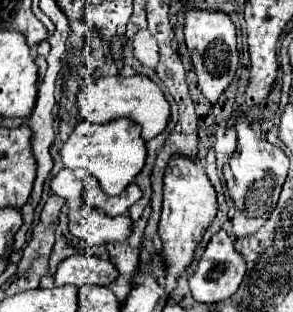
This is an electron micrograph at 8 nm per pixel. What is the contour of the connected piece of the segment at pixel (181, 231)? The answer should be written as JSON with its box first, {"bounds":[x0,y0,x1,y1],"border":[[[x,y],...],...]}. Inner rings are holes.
{"bounds":[160,154,216,276],"border":[[[174,154],[164,170],[164,206],[160,216],[160,238],[162,238],[162,258],[166,266],[172,268],[174,276],[186,272],[192,262],[194,248],[202,238],[204,230],[212,224],[216,216],[216,192],[208,180],[208,174],[198,166],[196,158]]]}

